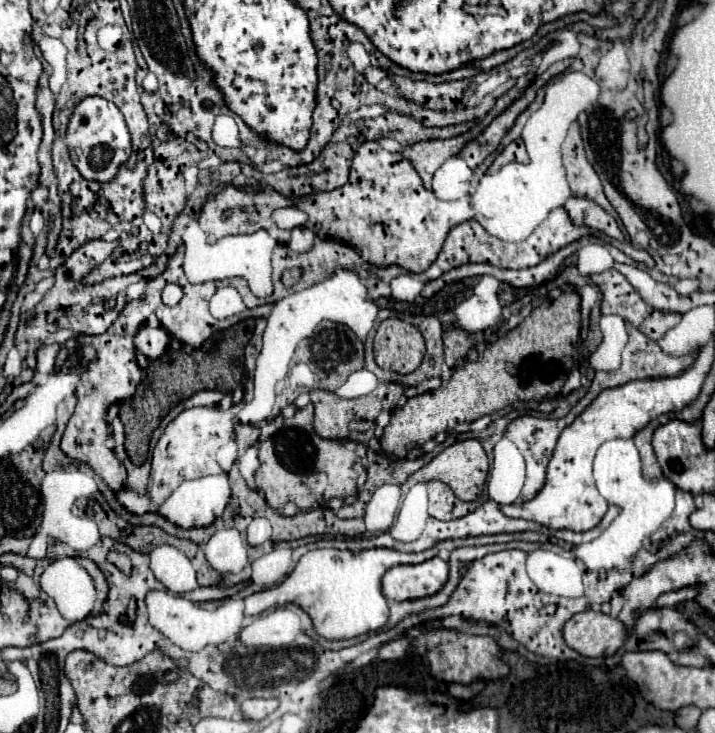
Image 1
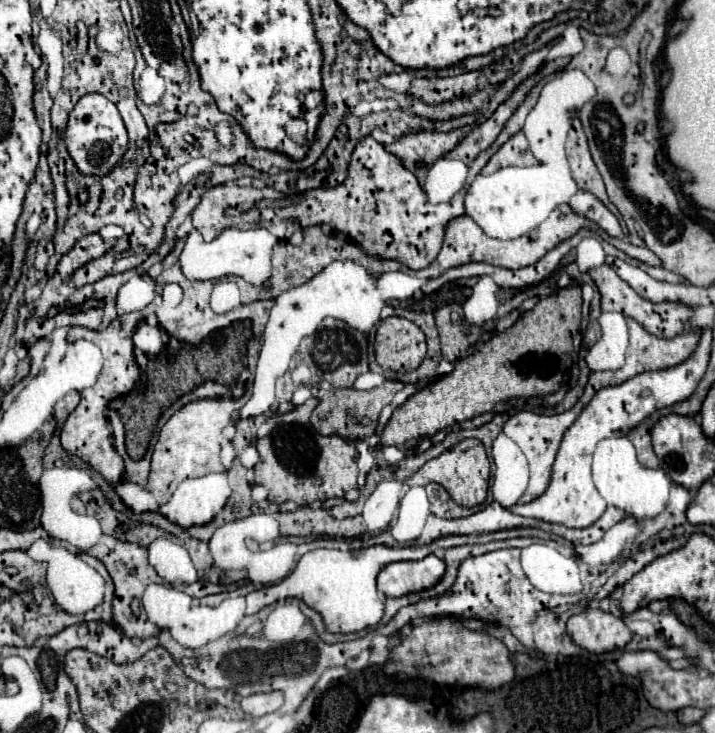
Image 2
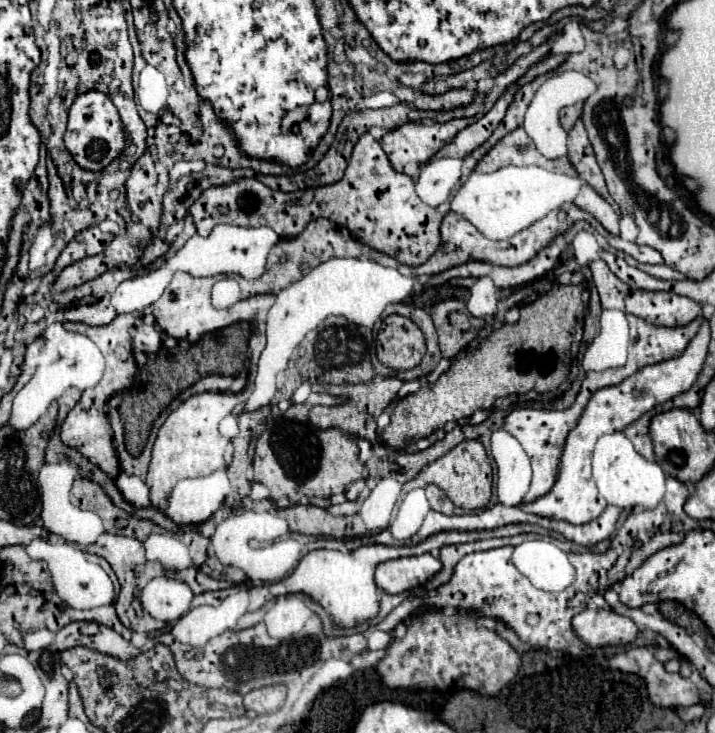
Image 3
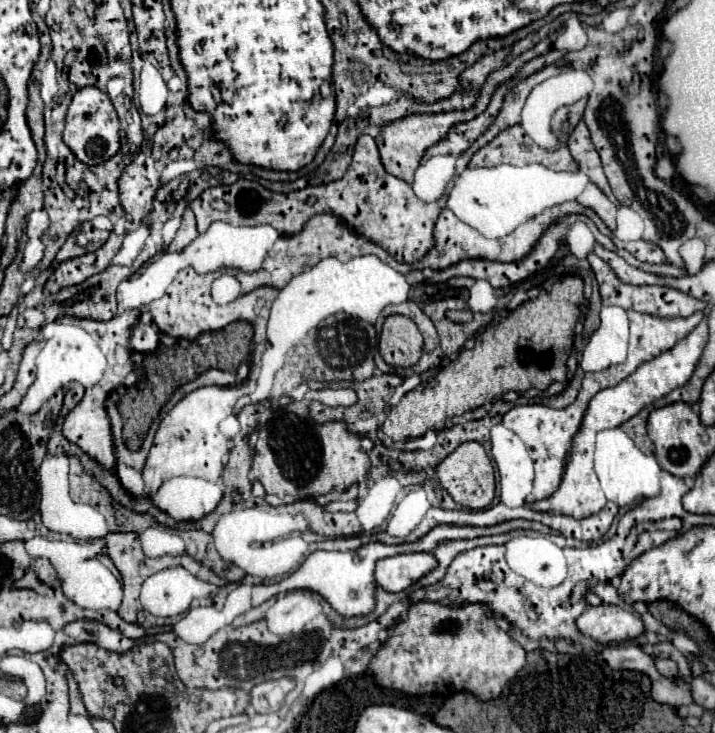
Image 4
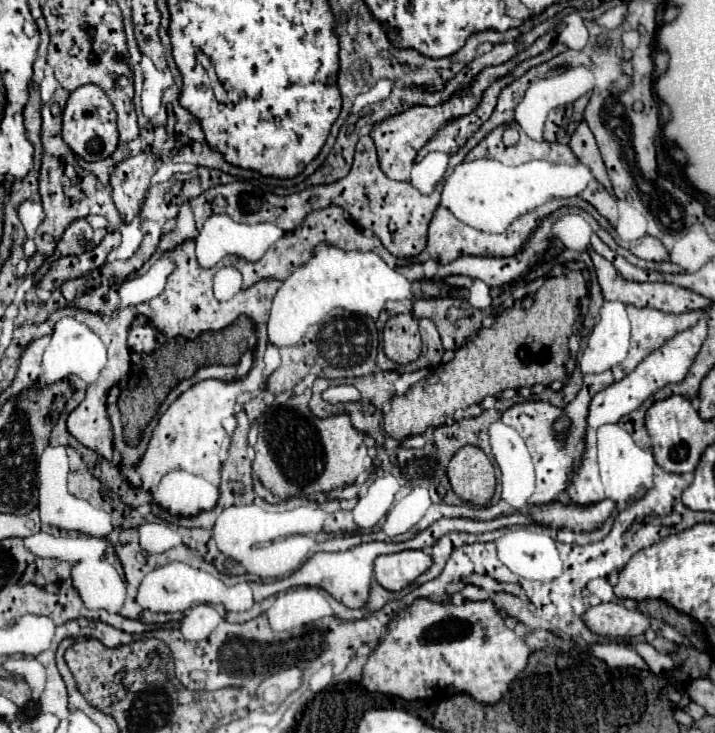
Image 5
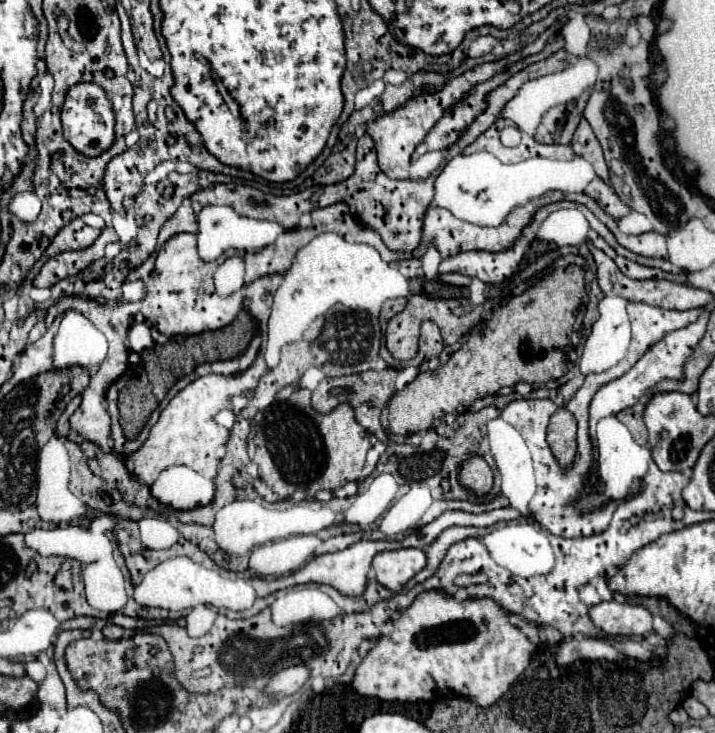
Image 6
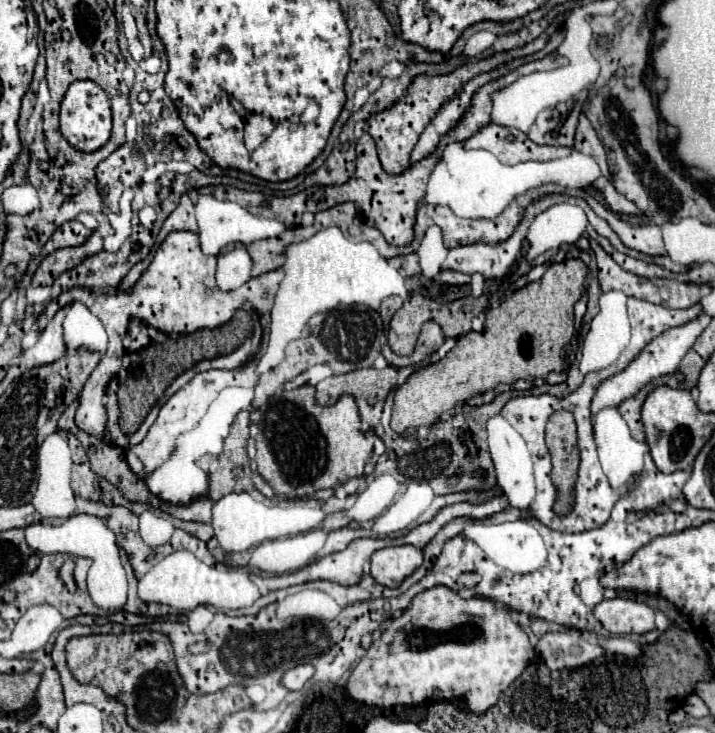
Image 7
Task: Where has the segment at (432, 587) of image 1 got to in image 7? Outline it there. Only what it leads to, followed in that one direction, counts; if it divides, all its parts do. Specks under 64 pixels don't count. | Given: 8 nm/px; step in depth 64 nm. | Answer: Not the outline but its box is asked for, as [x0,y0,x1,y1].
[372,546,424,588]

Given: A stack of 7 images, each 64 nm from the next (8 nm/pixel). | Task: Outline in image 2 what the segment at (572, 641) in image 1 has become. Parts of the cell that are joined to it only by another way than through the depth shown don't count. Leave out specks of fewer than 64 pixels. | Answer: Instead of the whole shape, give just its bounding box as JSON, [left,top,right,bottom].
[566,608,632,654]

